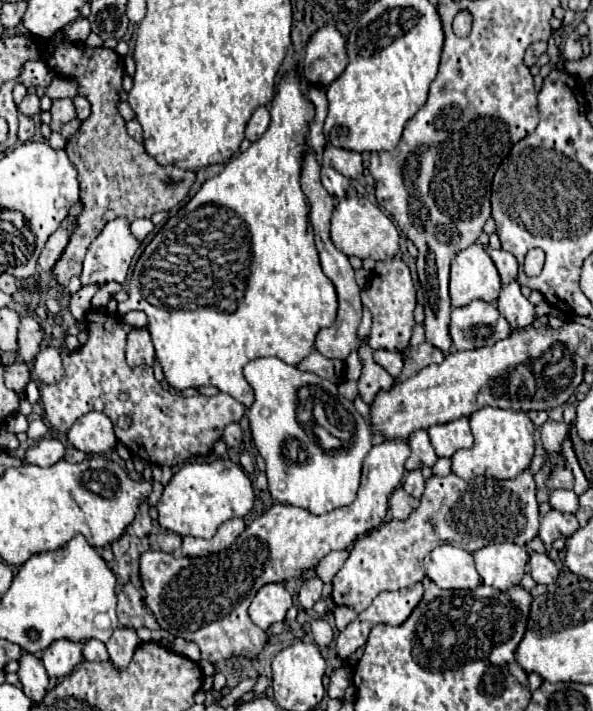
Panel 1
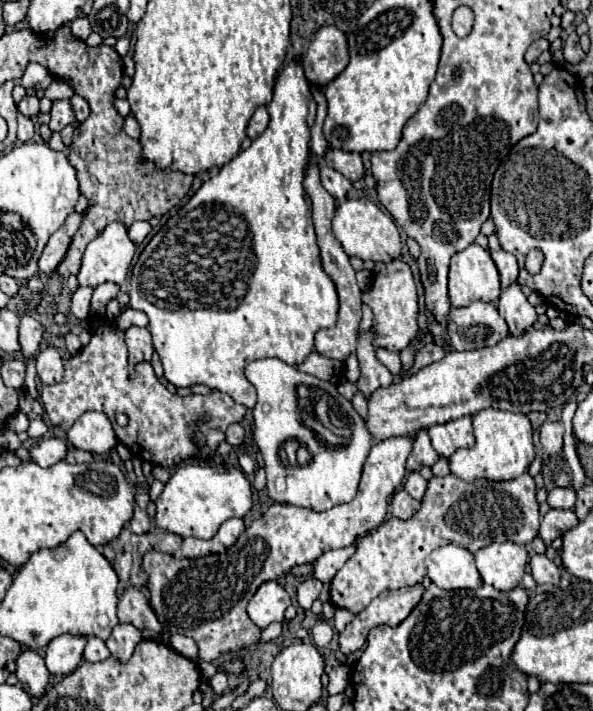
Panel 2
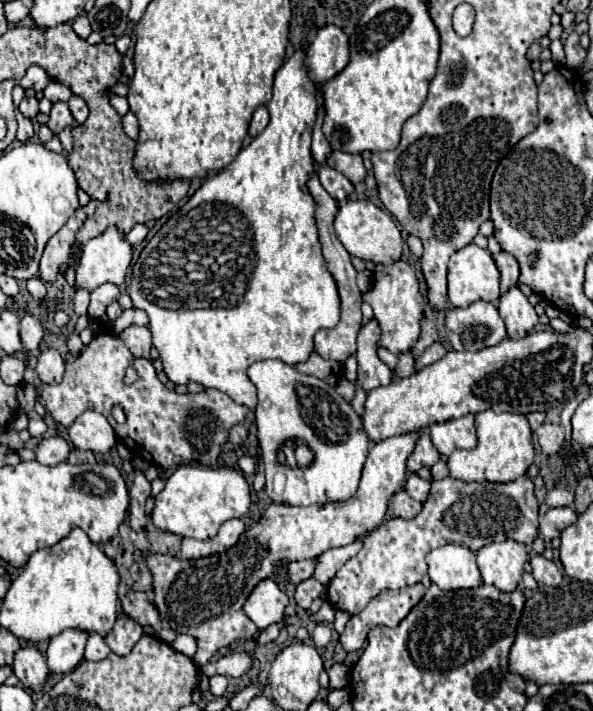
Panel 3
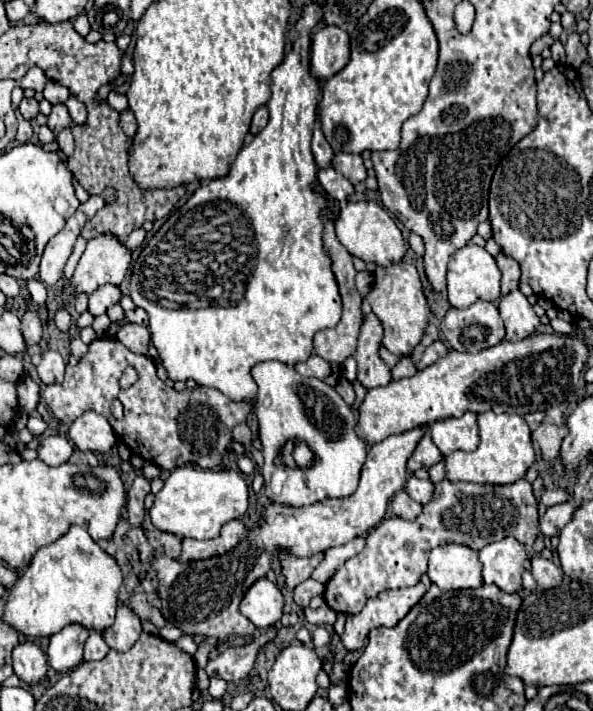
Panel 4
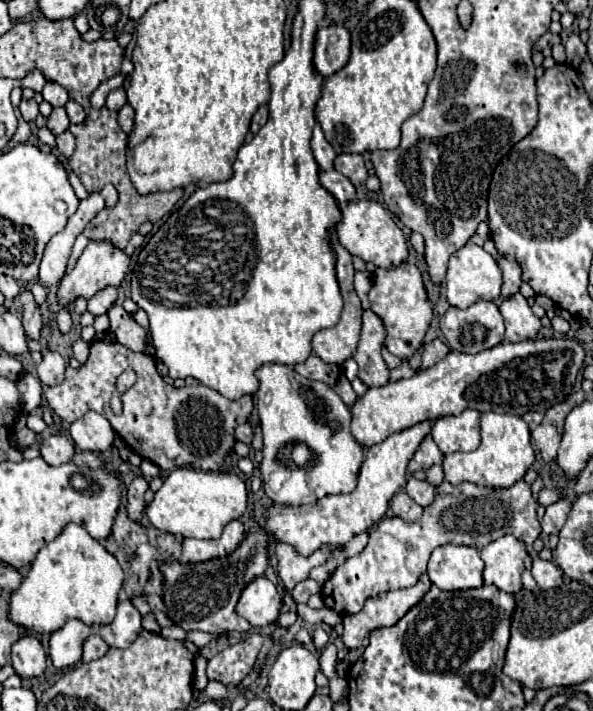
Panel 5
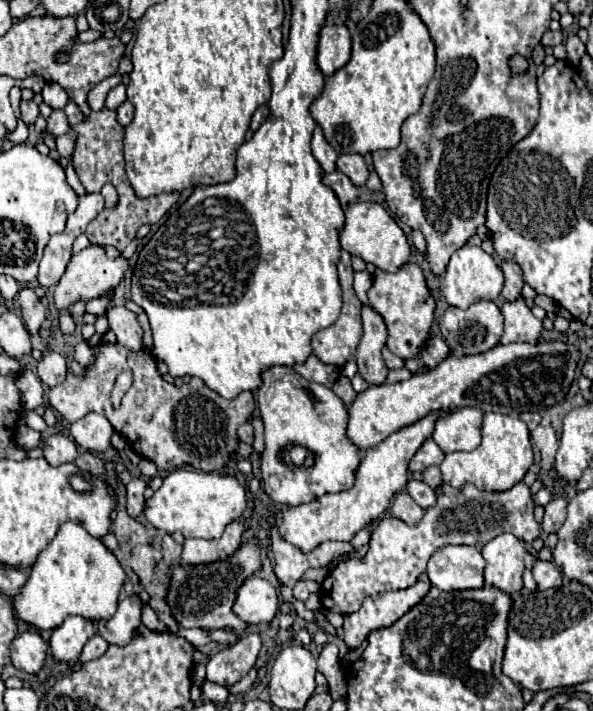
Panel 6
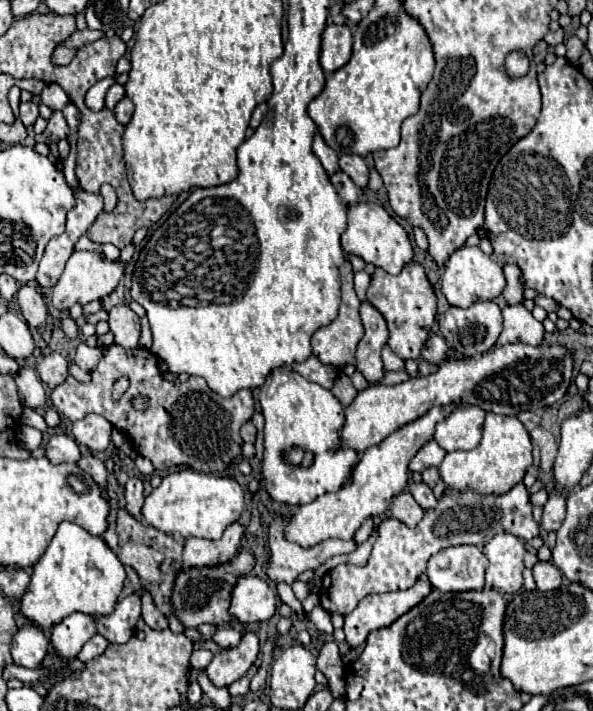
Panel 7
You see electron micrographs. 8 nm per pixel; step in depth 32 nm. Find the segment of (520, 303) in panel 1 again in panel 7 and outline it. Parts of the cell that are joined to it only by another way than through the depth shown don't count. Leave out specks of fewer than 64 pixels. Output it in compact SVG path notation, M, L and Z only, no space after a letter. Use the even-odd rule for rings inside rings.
M524 304L516 306L506 306L502 310L504 316L504 330L500 338L496 340L494 348L504 346L504 344L530 344L530 346L540 346L544 342L544 326L538 322L532 312L524 308Z

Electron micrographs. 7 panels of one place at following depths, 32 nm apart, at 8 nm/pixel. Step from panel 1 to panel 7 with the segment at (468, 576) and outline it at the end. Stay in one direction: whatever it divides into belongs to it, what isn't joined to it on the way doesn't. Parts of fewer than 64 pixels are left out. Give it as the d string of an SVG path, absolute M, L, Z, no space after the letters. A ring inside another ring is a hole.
M452 546L428 560L428 580L438 592L482 590L488 558L480 546Z

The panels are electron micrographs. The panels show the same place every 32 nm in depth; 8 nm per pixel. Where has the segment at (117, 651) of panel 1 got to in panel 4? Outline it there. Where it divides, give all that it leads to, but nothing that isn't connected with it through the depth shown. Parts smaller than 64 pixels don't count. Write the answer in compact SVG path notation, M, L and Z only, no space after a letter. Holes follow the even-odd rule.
M120 602L116 612L116 622L110 628L102 630L102 638L110 648L118 652L126 652L138 640L140 632L142 626L138 614L134 614L126 602Z

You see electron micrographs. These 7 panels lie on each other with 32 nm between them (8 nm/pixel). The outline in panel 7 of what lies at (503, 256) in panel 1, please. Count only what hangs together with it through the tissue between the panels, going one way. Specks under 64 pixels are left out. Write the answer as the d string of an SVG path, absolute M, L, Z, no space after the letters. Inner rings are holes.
M508 264L504 266L504 276L506 276L506 288L502 292L506 304L522 304L524 302L524 280L520 268Z

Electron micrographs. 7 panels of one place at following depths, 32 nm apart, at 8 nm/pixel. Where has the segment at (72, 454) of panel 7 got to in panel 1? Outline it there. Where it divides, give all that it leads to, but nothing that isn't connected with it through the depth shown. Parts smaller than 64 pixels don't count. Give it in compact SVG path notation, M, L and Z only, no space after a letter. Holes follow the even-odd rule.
M42 438L38 440L36 446L28 448L26 452L26 460L36 466L52 466L62 458L64 458L64 444L56 438L50 438L50 440Z

